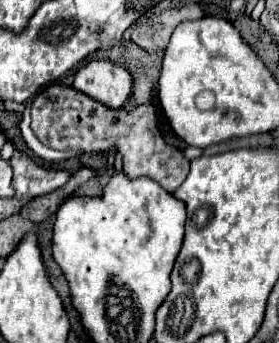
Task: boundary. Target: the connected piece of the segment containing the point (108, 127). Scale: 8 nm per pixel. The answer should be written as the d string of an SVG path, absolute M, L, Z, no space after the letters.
M52 84L32 102L32 130L42 144L54 150L108 152L110 146L116 146L124 156L124 174L128 178L154 178L170 194L186 180L190 170L190 162L184 154L168 146L160 136L152 104L136 106L132 112L126 112L124 108L114 110L78 92L74 86Z

